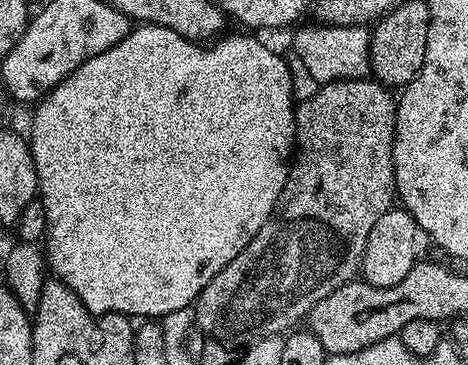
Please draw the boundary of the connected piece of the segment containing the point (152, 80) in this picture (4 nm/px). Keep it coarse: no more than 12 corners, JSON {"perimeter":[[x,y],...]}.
{"perimeter":[[133,27],[35,105],[51,275],[189,307],[276,209],[292,72]]}

